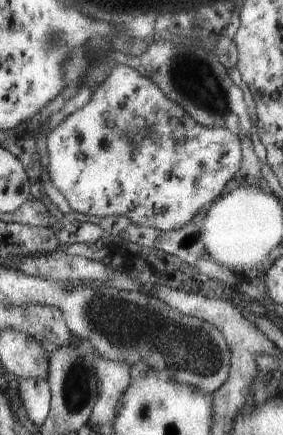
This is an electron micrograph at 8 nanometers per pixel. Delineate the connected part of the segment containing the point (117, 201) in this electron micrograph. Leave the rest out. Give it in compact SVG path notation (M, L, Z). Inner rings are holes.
M114 65L100 87L92 93L90 101L68 115L56 129L46 135L48 143L48 177L52 185L62 191L70 207L84 215L124 215L138 225L152 229L178 229L206 203L216 199L226 181L240 167L240 141L234 133L224 129L206 129L184 113L182 107L168 101L160 89L146 77L140 77L136 71ZM136 121L140 127L132 129L140 139L134 141L134 135L126 135L126 127L134 127ZM148 133L160 133L160 139L152 139Z

